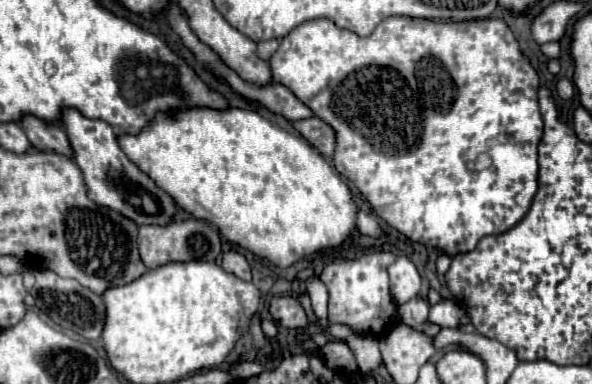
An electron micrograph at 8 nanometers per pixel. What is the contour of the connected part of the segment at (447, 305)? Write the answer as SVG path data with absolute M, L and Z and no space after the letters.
M440 300L438 304L430 306L428 320L434 324L440 324L442 328L456 328L460 324L460 316L464 314L462 306L456 300Z

